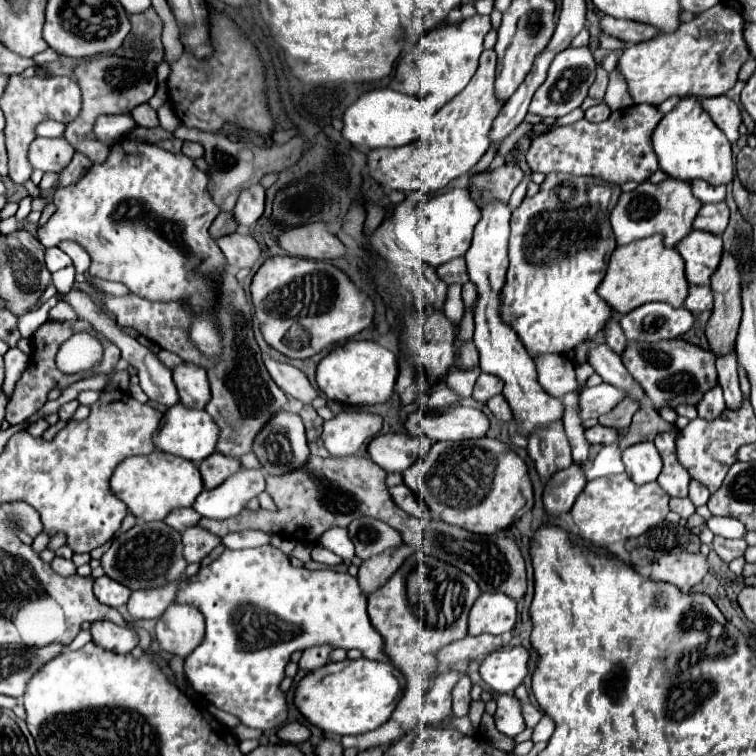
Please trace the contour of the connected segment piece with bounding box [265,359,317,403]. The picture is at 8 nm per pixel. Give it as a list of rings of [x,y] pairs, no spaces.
[[[265,359],[265,367],[269,371],[269,375],[273,377],[273,381],[291,397],[303,401],[303,403],[311,403],[317,397],[317,391],[313,389],[313,385],[309,383],[307,375],[287,363],[279,363],[275,359]]]

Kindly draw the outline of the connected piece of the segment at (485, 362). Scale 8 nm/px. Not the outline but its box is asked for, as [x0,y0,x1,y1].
[467,199,563,437]

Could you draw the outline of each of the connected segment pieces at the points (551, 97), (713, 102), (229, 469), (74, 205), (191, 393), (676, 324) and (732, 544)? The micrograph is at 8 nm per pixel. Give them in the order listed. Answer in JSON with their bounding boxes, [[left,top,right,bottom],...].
[[529,47,597,119],[699,95,741,143],[199,453,241,489],[39,137,227,357],[173,363,211,409],[619,303,695,343],[711,537,747,563]]

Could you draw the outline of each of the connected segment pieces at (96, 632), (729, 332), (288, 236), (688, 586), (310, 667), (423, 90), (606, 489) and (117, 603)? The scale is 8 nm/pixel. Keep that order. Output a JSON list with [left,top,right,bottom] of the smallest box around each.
[[91,621,139,655],[705,253,741,357],[279,223,345,259],[649,553,707,593],[299,645,333,673],[389,15,491,120],[571,473,669,547],[95,575,131,607]]

